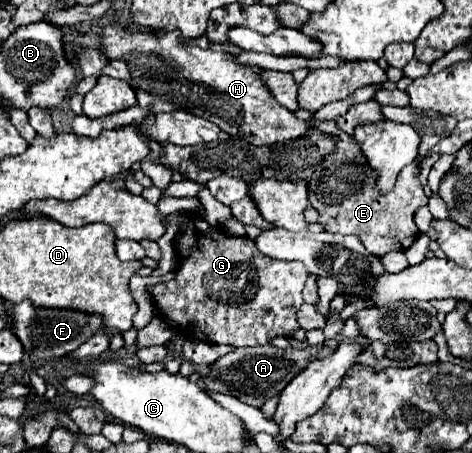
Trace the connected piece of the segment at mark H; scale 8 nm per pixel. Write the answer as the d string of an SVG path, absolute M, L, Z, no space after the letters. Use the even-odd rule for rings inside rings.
M108 24L100 34L100 52L108 60L100 74L126 80L136 92L138 104L152 112L174 112L178 108L206 118L232 138L254 146L302 138L308 124L280 106L260 78L258 66L242 66L224 52L202 50L194 42L182 40L178 32L126 32L118 24Z

